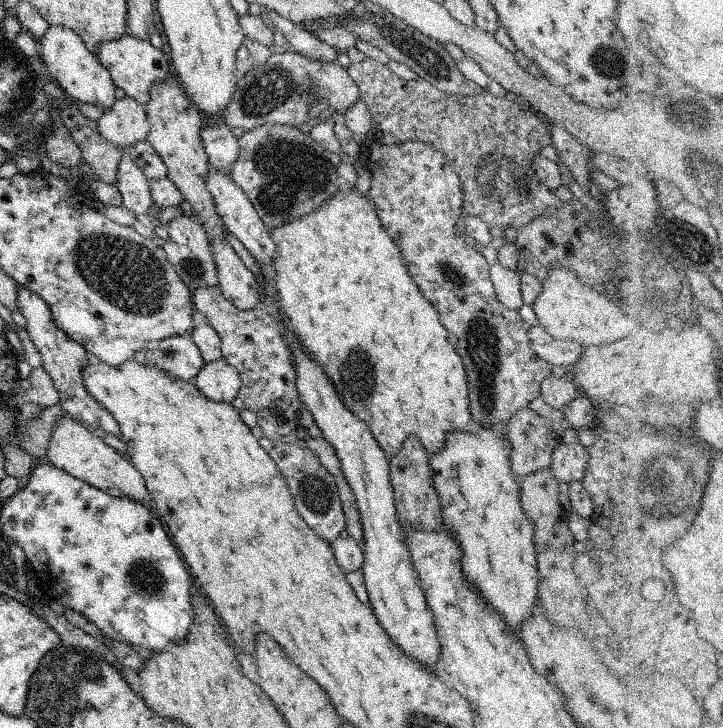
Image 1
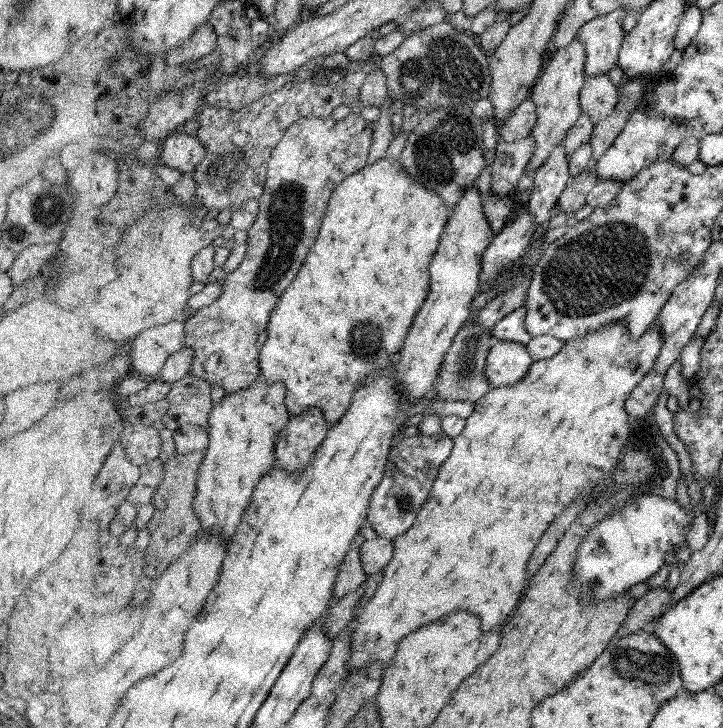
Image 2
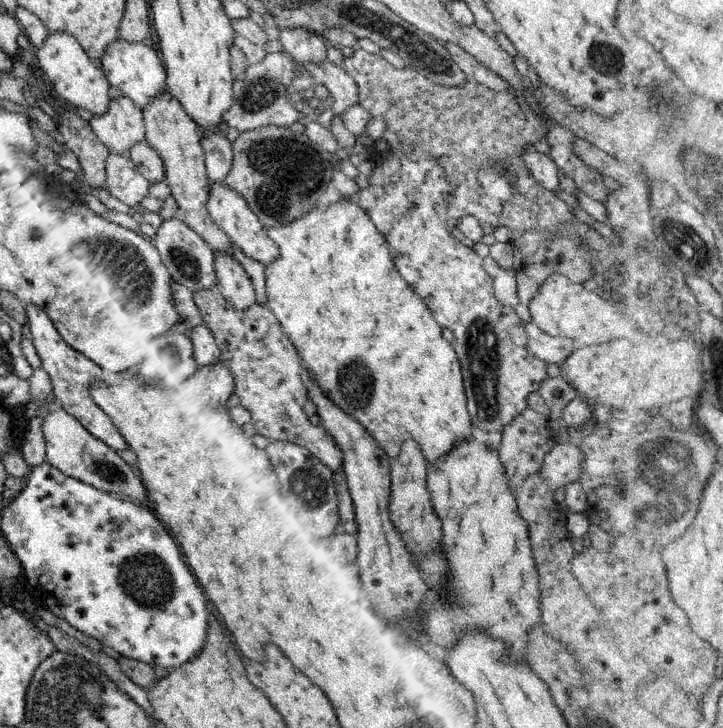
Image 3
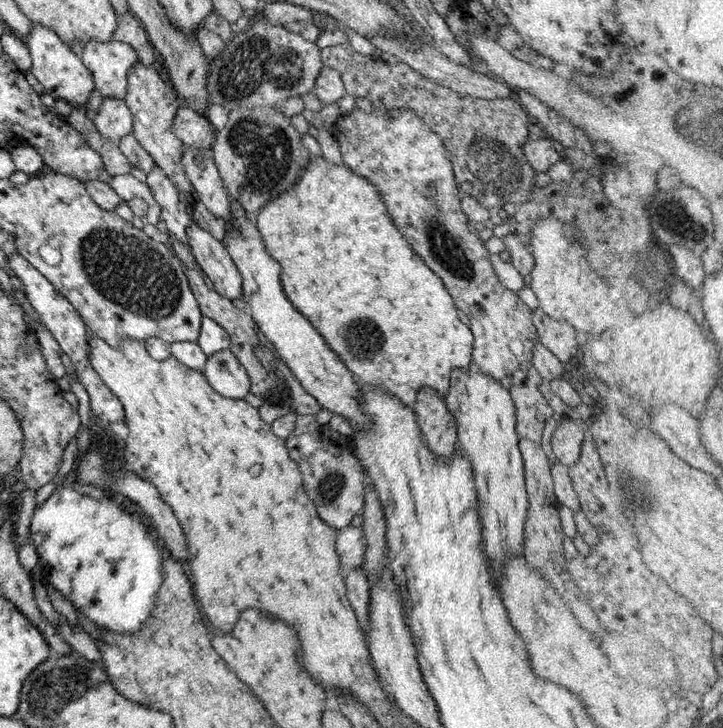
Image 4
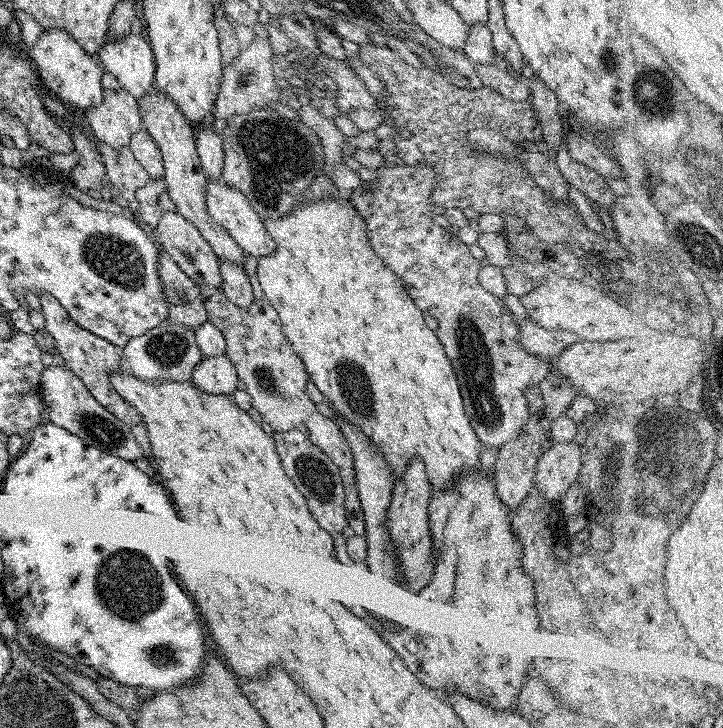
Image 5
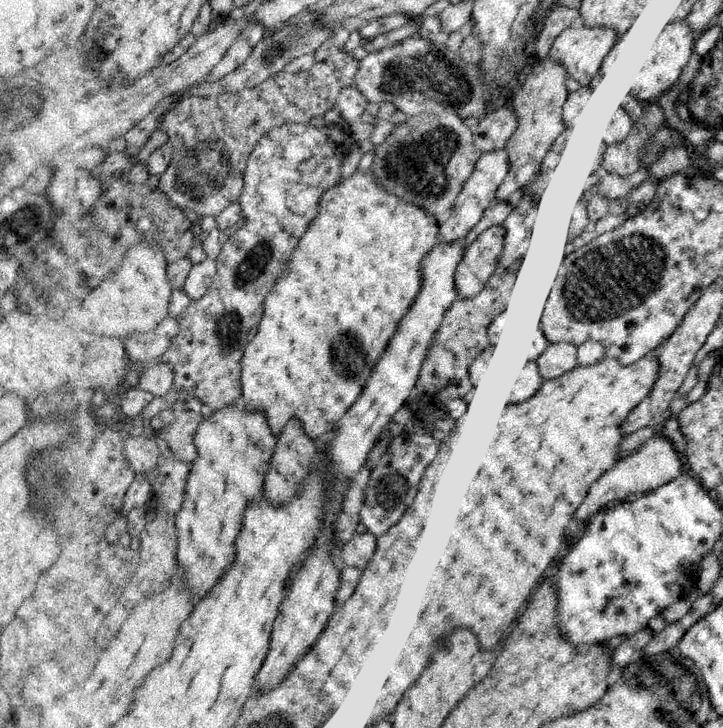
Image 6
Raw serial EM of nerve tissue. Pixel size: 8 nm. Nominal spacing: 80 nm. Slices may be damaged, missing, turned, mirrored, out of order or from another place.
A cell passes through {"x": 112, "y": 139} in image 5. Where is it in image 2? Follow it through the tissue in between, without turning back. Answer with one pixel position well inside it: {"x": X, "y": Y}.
{"x": 599, "y": 98}

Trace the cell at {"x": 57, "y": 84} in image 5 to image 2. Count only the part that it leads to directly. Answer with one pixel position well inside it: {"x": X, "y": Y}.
{"x": 650, "y": 45}

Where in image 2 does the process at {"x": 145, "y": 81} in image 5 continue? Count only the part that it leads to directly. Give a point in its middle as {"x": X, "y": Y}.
{"x": 603, "y": 37}

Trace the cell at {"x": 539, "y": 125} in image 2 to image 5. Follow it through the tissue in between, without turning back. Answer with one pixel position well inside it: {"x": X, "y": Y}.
{"x": 184, "y": 179}

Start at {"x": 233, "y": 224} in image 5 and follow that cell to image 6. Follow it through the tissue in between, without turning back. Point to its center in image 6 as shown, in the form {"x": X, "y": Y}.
{"x": 480, "y": 190}

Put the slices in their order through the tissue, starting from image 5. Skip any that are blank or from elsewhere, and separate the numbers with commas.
5, 3, 1, 6, 4, 2

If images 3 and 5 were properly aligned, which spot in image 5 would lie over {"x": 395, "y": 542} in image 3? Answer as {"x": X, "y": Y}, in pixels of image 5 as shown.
{"x": 396, "y": 548}

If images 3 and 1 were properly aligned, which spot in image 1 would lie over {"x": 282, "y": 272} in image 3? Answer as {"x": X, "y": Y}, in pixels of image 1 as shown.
{"x": 286, "y": 277}

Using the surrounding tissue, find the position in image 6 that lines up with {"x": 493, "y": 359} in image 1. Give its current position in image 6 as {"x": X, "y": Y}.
{"x": 215, "y": 353}

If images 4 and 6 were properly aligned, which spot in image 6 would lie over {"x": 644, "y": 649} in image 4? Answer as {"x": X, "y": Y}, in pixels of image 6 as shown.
{"x": 67, "y": 646}

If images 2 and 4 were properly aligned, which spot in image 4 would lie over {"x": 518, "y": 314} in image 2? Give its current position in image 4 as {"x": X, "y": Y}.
{"x": 206, "y": 318}

